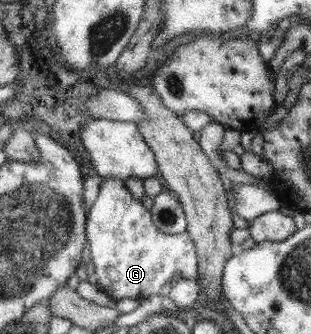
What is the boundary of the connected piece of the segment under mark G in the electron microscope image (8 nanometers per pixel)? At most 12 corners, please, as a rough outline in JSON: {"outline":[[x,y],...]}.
{"outline":[[122,180],[87,213],[96,286],[140,302],[197,280],[186,231],[161,232]]}

